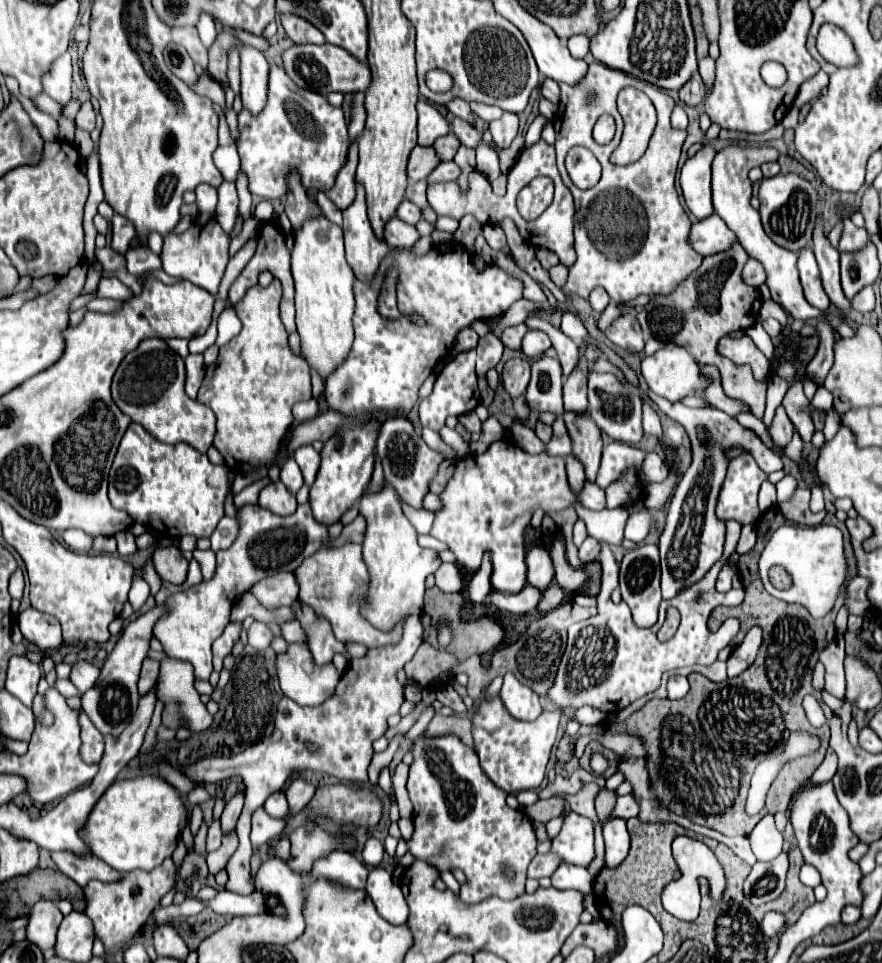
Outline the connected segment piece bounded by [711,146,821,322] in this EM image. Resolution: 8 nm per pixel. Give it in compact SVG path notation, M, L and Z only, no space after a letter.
M727 146L721 152L717 152L713 160L713 180L711 180L711 192L713 192L713 210L725 220L725 224L735 232L739 244L745 248L749 258L757 260L765 268L765 284L771 292L771 298L783 306L783 310L793 316L795 320L809 320L809 318L819 318L821 310L813 308L801 290L799 284L799 274L797 274L797 254L791 250L785 250L777 246L765 232L759 220L759 212L751 208L751 182L747 178L747 172L753 166L761 166L765 162L775 162L779 152L771 146Z

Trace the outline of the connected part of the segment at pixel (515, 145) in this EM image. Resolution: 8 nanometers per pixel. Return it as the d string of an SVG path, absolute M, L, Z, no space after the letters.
M521 134L515 136L515 140L511 142L509 148L497 148L495 142L489 144L489 148L493 148L497 154L499 154L499 164L501 164L501 172L507 174L511 170L511 166L515 164L515 160L521 156L521 150L525 146L525 138Z

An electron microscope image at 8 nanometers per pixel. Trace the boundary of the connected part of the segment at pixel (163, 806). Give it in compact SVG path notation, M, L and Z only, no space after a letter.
M139 776L133 780L115 780L97 800L79 834L91 854L113 866L117 872L125 874L135 868L149 872L173 854L177 834L185 820L185 804L173 786L159 776Z

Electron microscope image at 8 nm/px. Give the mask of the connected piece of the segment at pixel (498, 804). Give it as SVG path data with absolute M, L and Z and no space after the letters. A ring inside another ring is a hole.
M455 734L443 736L419 736L413 742L413 764L409 768L409 798L415 806L413 810L413 824L415 832L413 838L407 842L409 852L419 858L427 860L431 866L457 866L465 872L465 884L461 884L459 896L467 904L477 904L489 896L499 896L503 900L517 898L525 892L525 874L527 866L537 854L535 850L535 830L529 816L521 810L513 810L507 806L507 794L497 788L487 774L479 766L479 758L473 748L465 746ZM505 868L513 870L513 878L507 880Z

